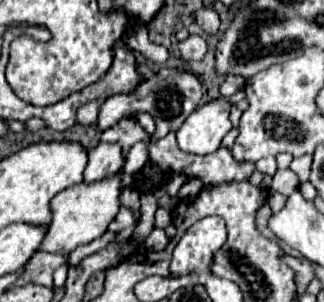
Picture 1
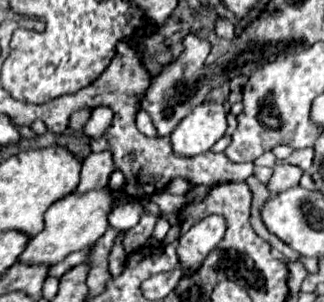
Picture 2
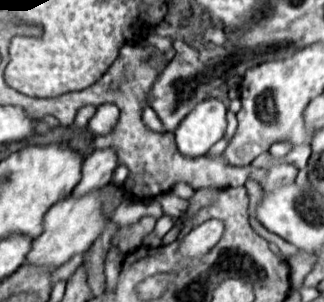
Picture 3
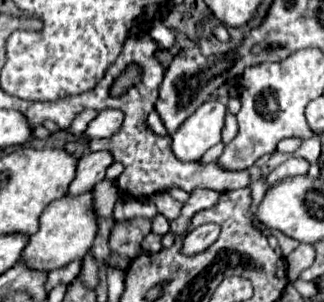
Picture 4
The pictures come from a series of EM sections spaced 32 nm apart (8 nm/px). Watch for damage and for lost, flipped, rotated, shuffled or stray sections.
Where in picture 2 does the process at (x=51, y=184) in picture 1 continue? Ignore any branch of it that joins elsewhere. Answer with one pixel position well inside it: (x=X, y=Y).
(x=17, y=195)

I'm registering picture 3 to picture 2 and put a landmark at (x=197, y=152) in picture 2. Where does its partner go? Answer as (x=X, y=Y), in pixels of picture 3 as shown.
(x=200, y=152)

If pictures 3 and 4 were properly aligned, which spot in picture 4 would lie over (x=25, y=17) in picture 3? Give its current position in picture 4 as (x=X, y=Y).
(x=25, y=12)

